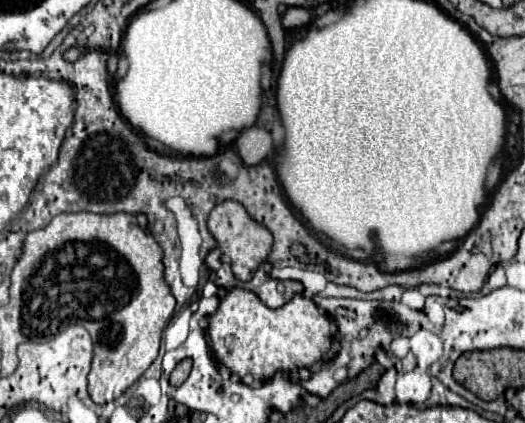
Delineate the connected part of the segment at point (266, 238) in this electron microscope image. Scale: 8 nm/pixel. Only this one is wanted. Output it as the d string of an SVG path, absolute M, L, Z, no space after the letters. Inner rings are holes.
M225 200L225 202L217 204L211 210L211 214L209 214L209 232L215 236L221 252L229 258L233 274L243 282L253 278L259 264L267 258L267 254L269 254L269 250L273 246L271 232L263 224L253 220L247 214L247 210L243 208L243 204L235 202L235 200Z

